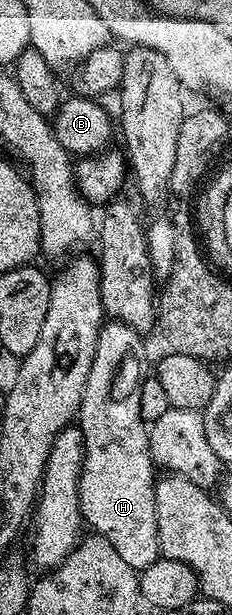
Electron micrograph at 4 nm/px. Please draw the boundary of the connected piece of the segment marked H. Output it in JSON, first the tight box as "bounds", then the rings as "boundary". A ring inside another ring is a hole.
{"bounds":[77,319,160,570],"boundary":[[[108,319],[97,338],[97,350],[93,354],[93,366],[89,366],[89,382],[85,382],[85,394],[81,398],[81,406],[77,417],[77,426],[83,435],[83,469],[79,475],[79,513],[83,515],[86,527],[94,535],[103,536],[117,550],[117,554],[124,562],[129,562],[136,570],[148,568],[150,564],[160,559],[159,539],[157,538],[157,506],[155,505],[155,482],[157,479],[157,465],[151,459],[151,434],[148,421],[141,418],[141,386],[147,380],[147,348],[143,345],[144,337],[136,328],[124,324],[122,320]]]}

